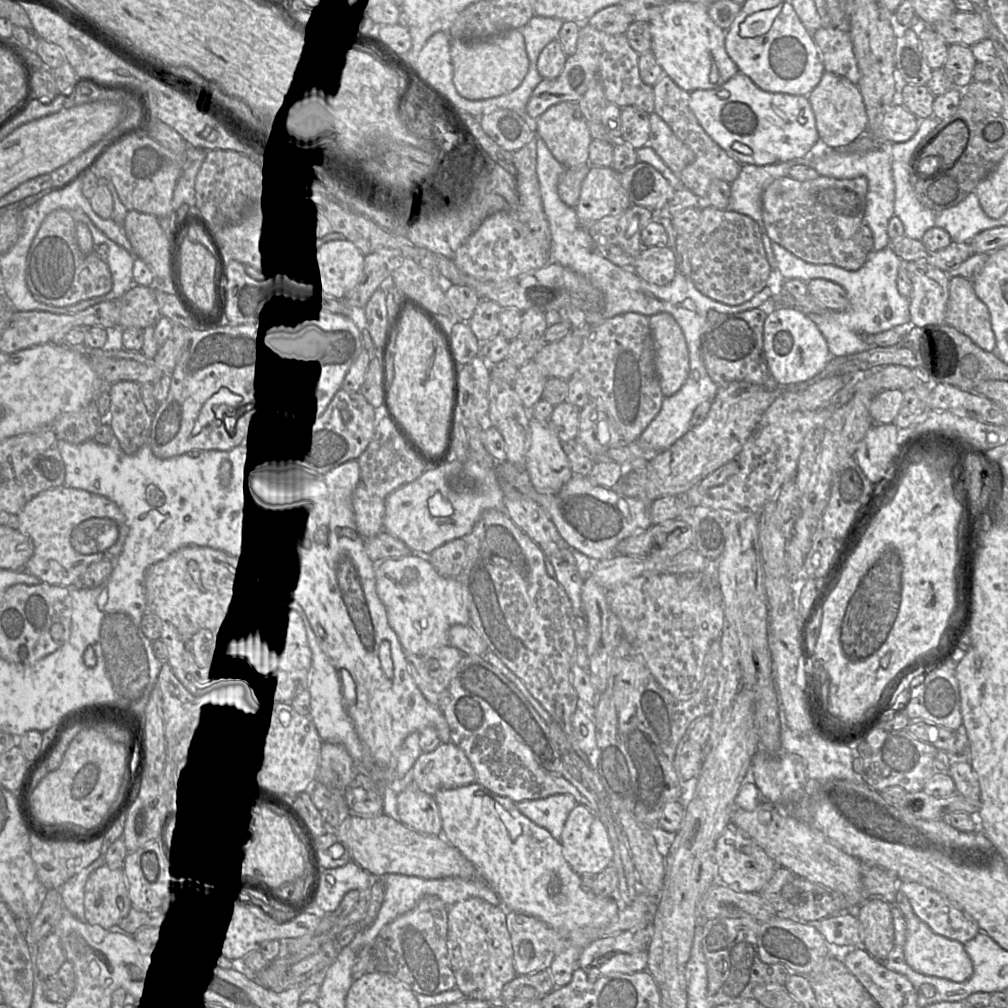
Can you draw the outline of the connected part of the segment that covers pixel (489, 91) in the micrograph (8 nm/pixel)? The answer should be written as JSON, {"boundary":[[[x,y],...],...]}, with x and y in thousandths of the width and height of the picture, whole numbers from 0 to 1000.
{"boundary":[[[506,30],[474,41],[448,39],[446,57],[453,92],[464,99],[481,99],[509,91],[524,71],[524,57],[517,30]]]}

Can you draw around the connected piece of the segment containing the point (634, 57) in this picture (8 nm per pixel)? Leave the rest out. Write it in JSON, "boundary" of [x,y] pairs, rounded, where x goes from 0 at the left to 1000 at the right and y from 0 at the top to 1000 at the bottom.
{"boundary":[[[574,24],[575,30],[571,44],[571,51],[567,56],[563,57],[560,67],[556,74],[549,79],[538,80],[531,86],[522,104],[524,114],[533,119],[543,108],[557,101],[572,102],[583,89],[587,79],[594,79],[603,102],[619,107],[631,105],[643,114],[649,112],[649,90],[648,86],[641,84],[634,73],[634,54],[629,51],[623,43],[620,34],[604,35],[593,31],[583,24]]]}

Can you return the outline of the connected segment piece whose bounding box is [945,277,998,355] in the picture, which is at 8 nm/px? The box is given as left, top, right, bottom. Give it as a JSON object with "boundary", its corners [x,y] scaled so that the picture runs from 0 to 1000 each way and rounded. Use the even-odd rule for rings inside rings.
{"boundary":[[[955,275],[942,277],[938,321],[961,334],[973,346],[990,350],[980,305],[967,292],[965,279]]]}

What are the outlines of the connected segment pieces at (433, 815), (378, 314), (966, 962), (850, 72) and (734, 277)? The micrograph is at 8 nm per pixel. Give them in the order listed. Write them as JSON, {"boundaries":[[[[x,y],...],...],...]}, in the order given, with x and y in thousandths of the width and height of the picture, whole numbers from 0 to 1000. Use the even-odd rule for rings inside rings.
{"boundaries":[[[[407,778],[393,790],[396,813],[420,827],[438,829],[438,813],[430,790]]],[[[383,284],[374,287],[369,292],[366,299],[360,306],[360,313],[361,313],[362,324],[366,329],[371,344],[375,347],[372,353],[375,354],[375,352],[378,349],[379,342],[381,340],[381,336],[384,329],[385,313],[383,307]]],[[[892,884],[888,897],[898,911],[900,930],[897,946],[900,956],[905,961],[917,967],[937,970],[945,974],[956,974],[964,968],[964,952],[952,935],[927,926],[920,917],[908,908],[901,892]]],[[[814,27],[806,37],[814,53],[818,70],[838,76],[851,84],[853,70],[841,30]]],[[[696,203],[695,220],[683,234],[686,277],[699,294],[721,303],[734,303],[760,284],[765,273],[753,223],[744,215],[725,208]]]]}

